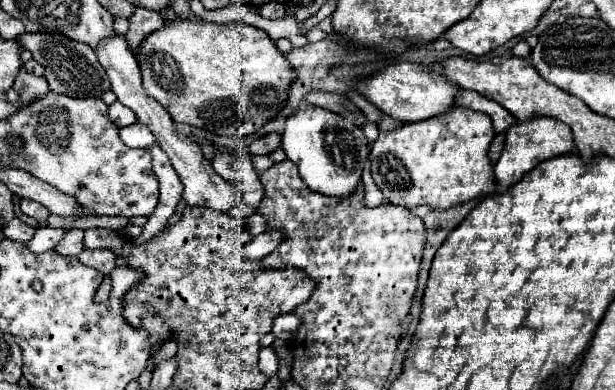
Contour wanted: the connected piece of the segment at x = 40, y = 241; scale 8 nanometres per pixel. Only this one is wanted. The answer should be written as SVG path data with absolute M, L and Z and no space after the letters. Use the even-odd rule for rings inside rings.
M39 228L35 232L35 236L27 242L27 246L31 252L41 254L41 252L53 250L59 244L59 240L63 238L63 234L65 234L65 230L61 230L61 228Z

